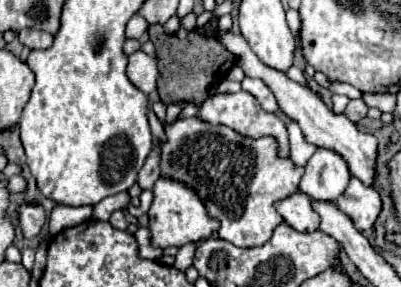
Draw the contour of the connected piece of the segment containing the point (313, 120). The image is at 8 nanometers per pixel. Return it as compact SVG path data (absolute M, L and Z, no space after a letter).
M218 30L218 42L230 52L236 56L238 60L238 66L244 70L246 76L252 76L252 78L262 78L264 84L274 92L276 100L278 100L278 106L280 110L290 116L294 122L298 122L298 126L302 128L304 132L304 138L306 142L318 146L318 148L326 148L326 150L334 150L336 154L340 154L346 164L348 164L348 170L352 176L360 178L364 184L372 186L372 180L374 180L374 164L376 164L376 138L372 134L364 134L356 128L354 122L350 122L344 114L336 114L332 112L324 102L322 98L312 92L308 86L304 84L298 84L294 80L288 78L288 74L284 74L282 70L276 70L272 66L266 66L256 54L254 50L250 48L248 40L242 36L242 34L234 34L232 30Z

